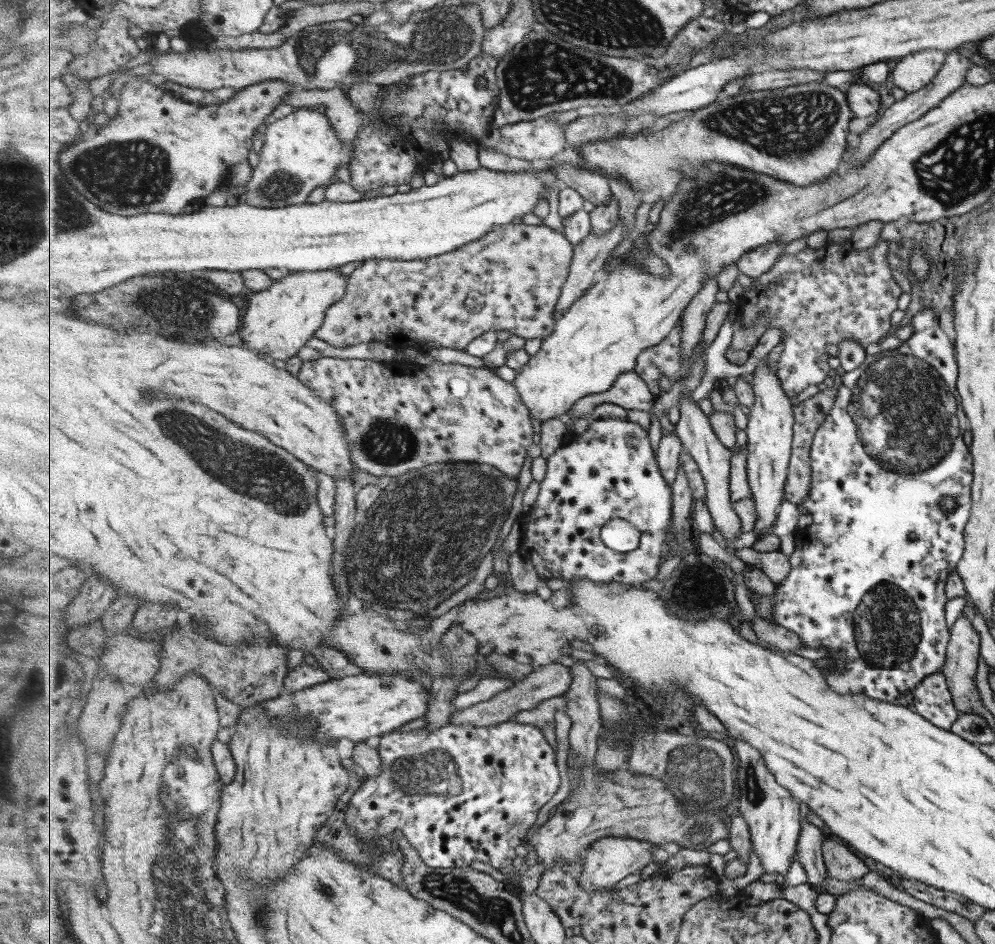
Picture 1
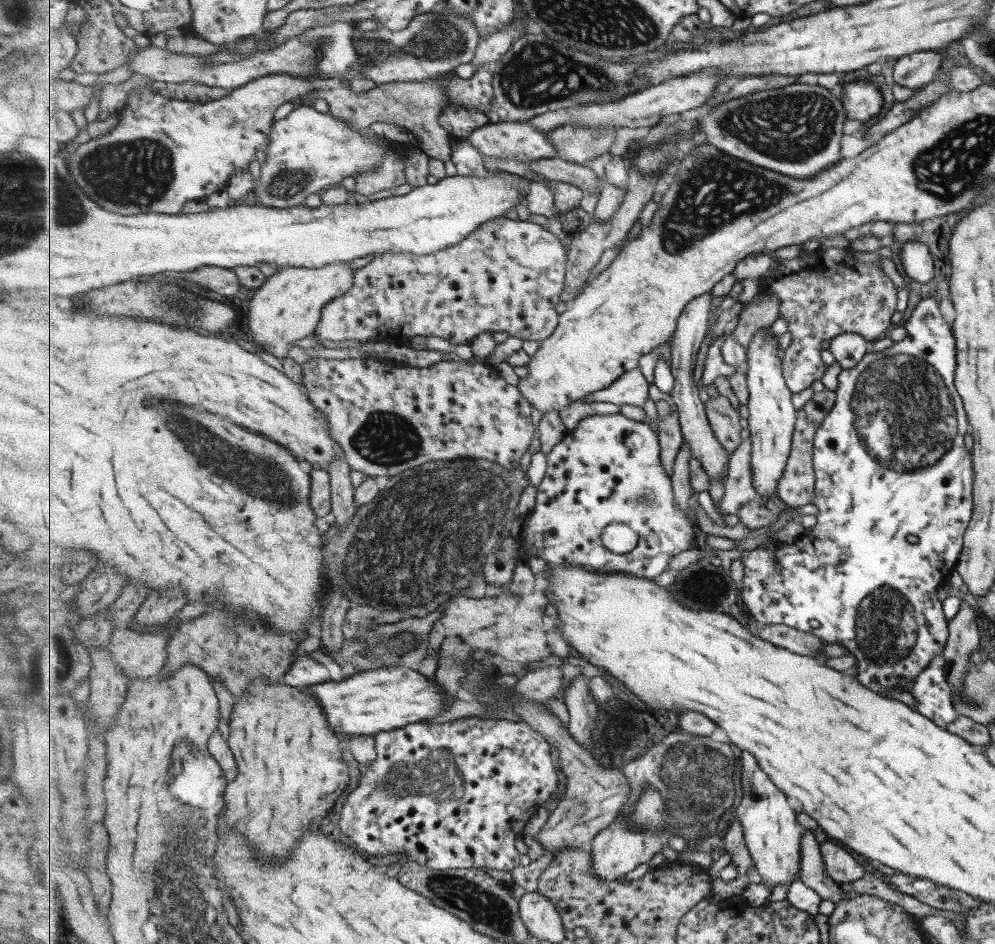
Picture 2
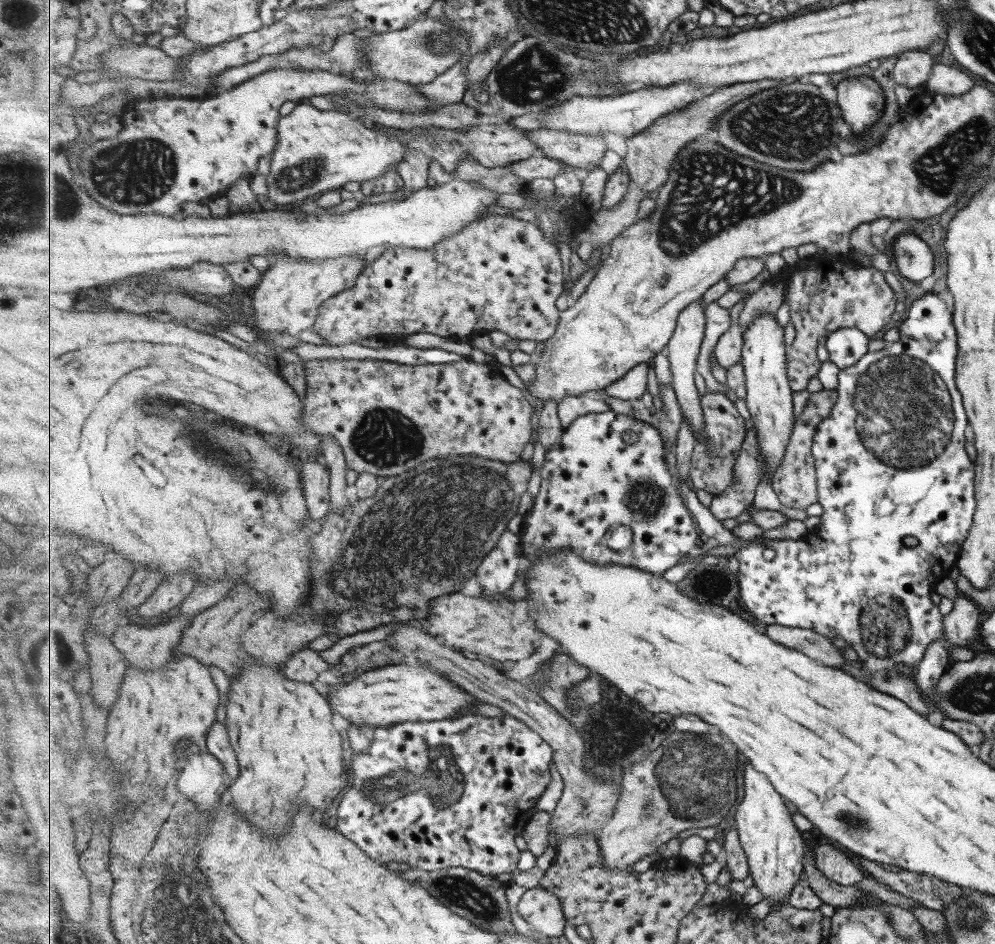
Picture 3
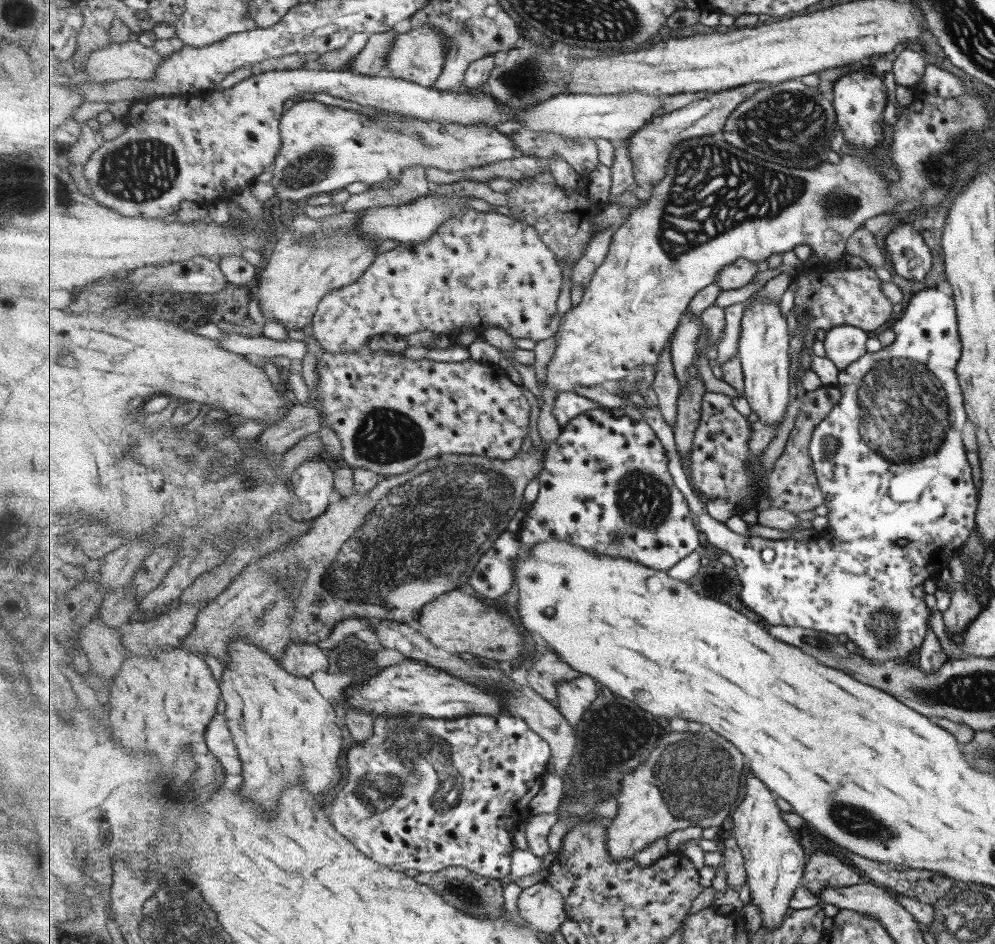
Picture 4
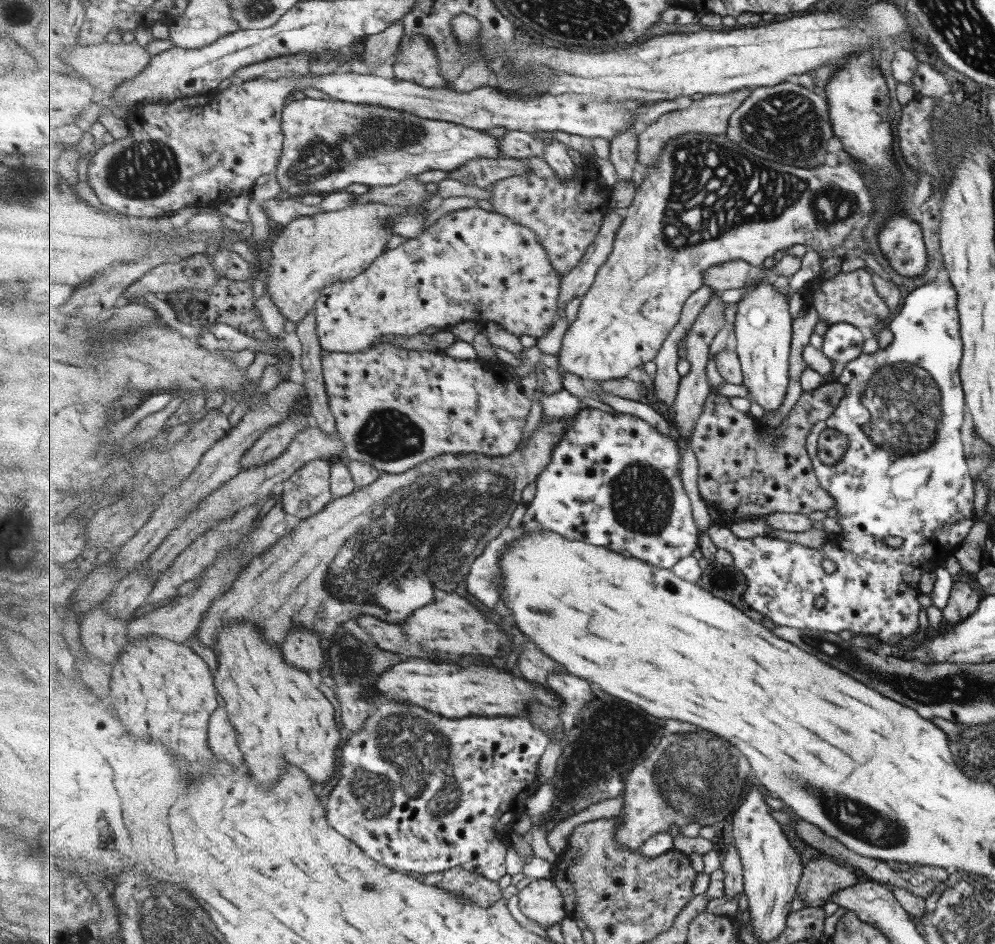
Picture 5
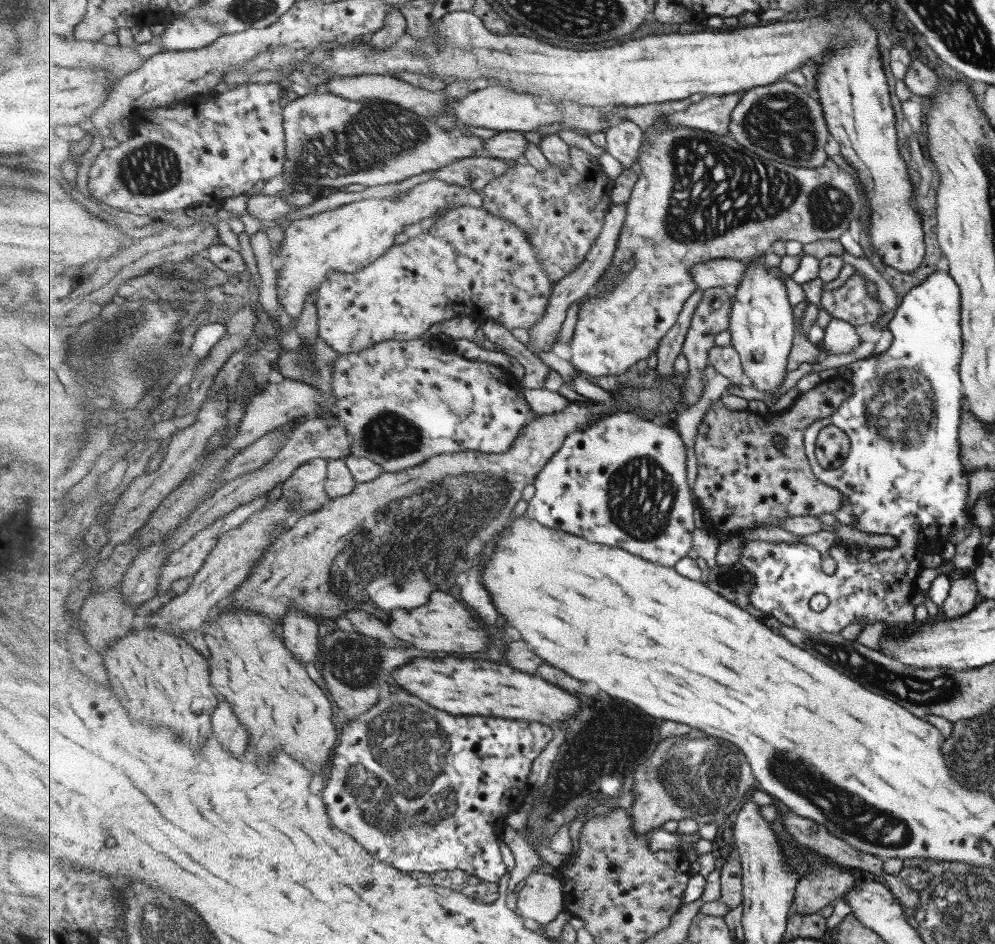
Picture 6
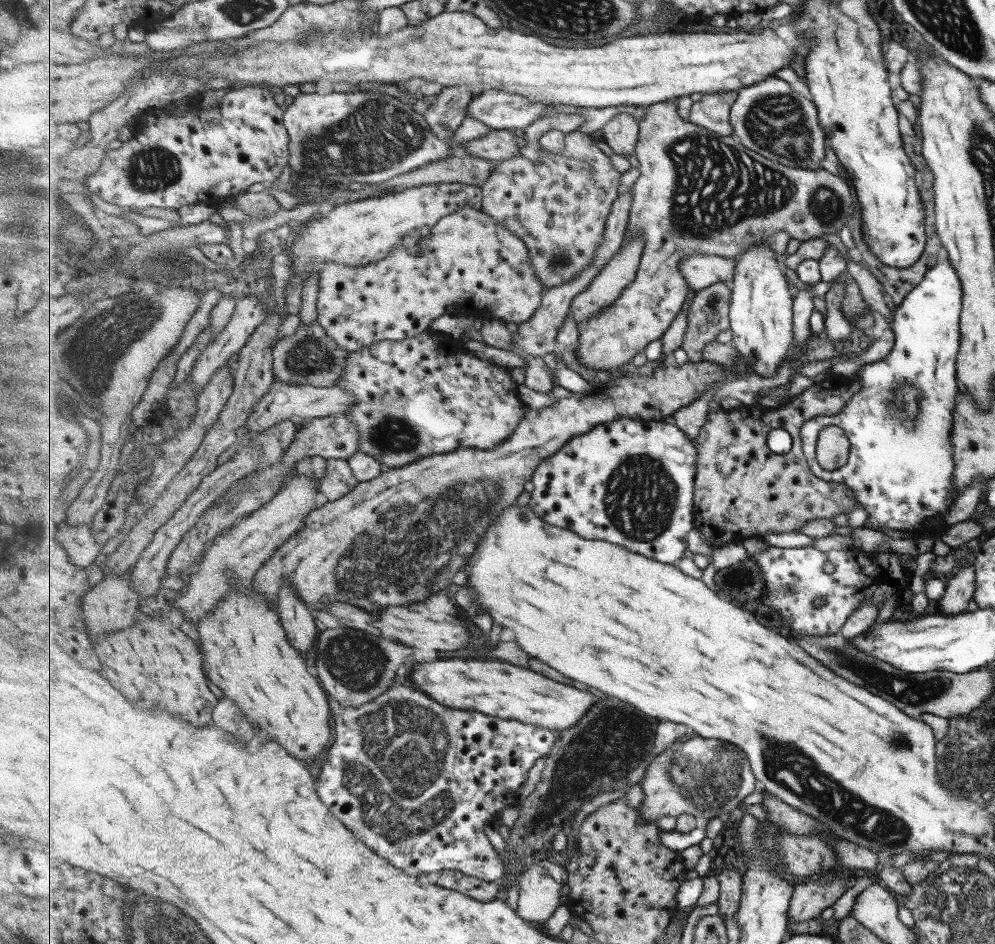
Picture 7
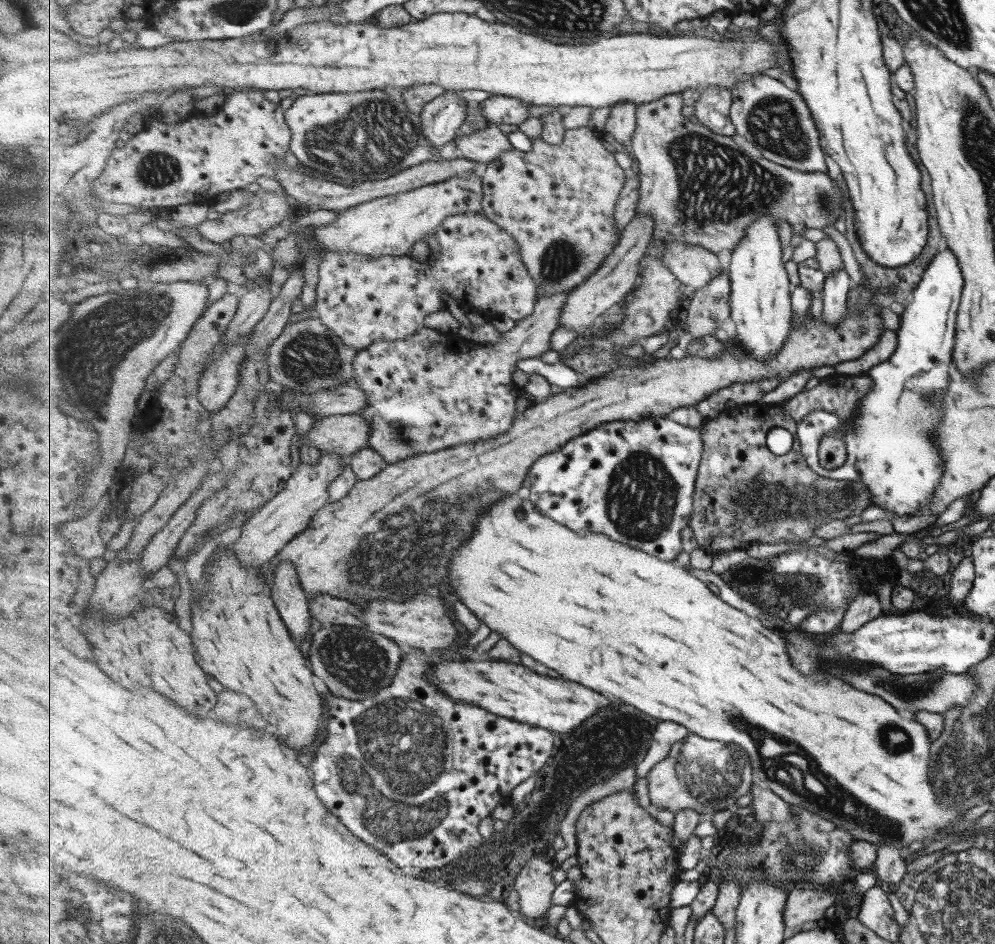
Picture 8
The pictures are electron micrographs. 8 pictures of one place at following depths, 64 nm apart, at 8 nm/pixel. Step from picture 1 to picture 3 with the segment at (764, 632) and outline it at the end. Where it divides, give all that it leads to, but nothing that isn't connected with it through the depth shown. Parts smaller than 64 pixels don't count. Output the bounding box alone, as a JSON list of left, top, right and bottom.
[765,624,847,671]

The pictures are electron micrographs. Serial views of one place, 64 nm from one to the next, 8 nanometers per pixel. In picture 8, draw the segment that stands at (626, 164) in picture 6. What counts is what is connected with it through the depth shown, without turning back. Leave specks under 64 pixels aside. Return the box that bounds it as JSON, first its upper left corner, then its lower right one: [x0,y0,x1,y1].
[605,102,637,148]

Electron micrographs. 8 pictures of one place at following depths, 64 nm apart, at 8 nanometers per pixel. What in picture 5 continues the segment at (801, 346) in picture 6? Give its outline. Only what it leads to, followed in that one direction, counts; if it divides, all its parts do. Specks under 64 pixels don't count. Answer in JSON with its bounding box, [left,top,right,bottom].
[699,278,976,655]

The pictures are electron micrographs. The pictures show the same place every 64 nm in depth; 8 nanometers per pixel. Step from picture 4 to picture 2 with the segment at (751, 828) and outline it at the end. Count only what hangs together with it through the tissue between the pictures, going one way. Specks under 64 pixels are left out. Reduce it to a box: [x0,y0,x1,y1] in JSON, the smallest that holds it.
[736,750,805,889]

